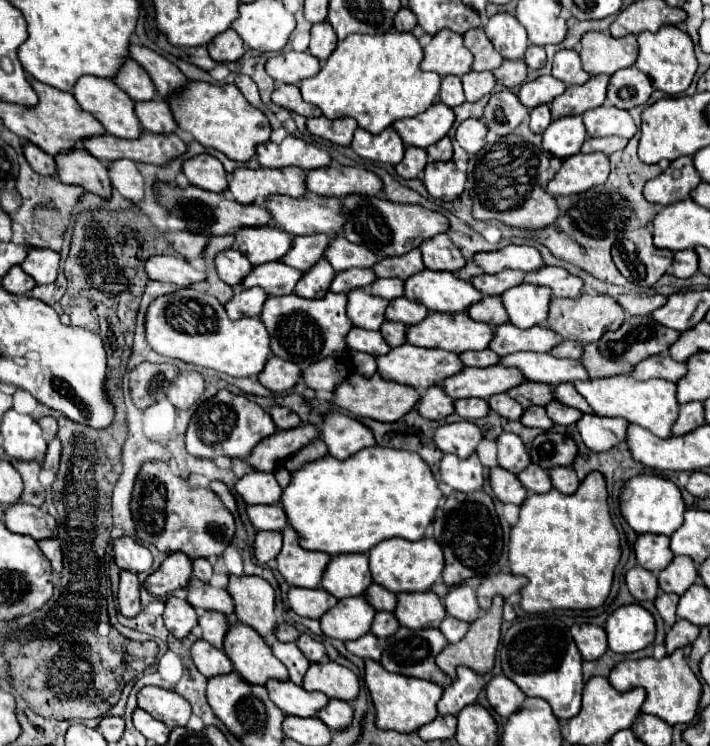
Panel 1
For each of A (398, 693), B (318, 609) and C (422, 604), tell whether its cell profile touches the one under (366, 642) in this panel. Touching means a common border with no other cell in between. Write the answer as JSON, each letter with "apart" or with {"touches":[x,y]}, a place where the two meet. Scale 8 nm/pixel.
{"A":{"touches":[371,659]},"B":"apart","C":"apart"}

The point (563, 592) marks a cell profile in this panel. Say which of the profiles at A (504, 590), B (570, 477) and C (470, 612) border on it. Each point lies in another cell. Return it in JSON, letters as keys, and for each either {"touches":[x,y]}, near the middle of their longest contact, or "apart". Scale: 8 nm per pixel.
{"A":{"touches":[521,575]},"B":{"touches":[567,493]},"C":"apart"}

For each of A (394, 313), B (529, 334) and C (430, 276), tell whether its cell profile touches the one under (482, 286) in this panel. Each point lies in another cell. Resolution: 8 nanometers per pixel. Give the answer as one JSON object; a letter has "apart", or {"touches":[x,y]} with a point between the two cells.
{"A":"apart","B":"apart","C":{"touches":[475,288]}}

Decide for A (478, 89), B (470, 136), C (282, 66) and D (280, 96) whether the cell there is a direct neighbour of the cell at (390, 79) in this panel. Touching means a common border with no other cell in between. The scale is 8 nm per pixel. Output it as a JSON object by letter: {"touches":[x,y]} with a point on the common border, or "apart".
{"A":"apart","B":"apart","C":{"touches":[311,76]},"D":{"touches":[309,101]}}

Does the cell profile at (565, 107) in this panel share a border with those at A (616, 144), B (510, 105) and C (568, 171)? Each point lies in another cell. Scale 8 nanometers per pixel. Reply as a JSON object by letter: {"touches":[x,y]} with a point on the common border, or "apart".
{"A":"apart","B":"apart","C":"apart"}

